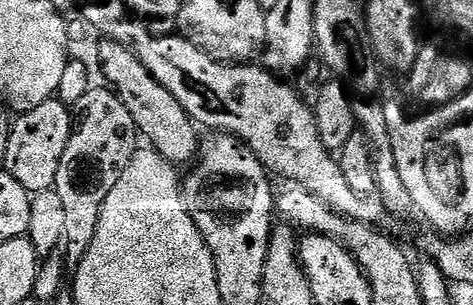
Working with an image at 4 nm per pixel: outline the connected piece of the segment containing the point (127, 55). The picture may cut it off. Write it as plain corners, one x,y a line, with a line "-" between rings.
103,39
101,43
98,64
102,67
103,78
107,80
103,81
132,114
139,137
146,139
147,136
154,151
160,153
168,163
175,166
189,165
200,152
199,129
193,118
187,114
184,106
180,106
180,102
176,102
176,98
172,98
172,94
168,94
168,90
164,90
164,86
160,86
160,82
156,82
156,78
152,78
152,74
148,74
148,70
144,70
144,62
140,62
132,50
120,46
120,42
115,40

